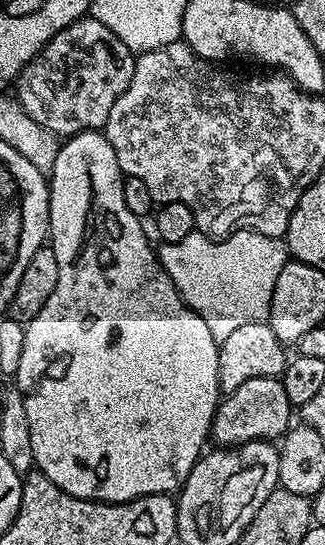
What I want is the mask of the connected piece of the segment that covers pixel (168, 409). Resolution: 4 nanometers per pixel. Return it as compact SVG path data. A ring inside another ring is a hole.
M83 130L80 134L69 135L61 143L55 166L48 174L48 185L50 187L50 232L48 244L54 250L56 264L60 268L60 276L56 279L56 289L52 292L52 296L48 296L48 300L44 303L44 308L40 308L40 312L36 312L36 316L31 322L25 323L24 353L20 355L20 368L16 375L16 381L18 381L16 382L16 389L22 393L24 412L28 412L28 432L32 432L32 456L34 457L35 467L44 476L48 476L48 480L52 480L52 484L56 484L56 488L68 492L73 498L83 498L93 502L131 502L137 498L152 496L153 494L173 495L175 492L181 491L183 484L186 483L187 476L190 475L192 468L204 453L202 445L205 444L206 438L208 442L211 437L210 425L214 422L214 414L218 410L220 401L220 391L218 389L218 347L220 344L216 340L212 340L212 332L208 329L208 324L204 324L204 320L200 315L186 305L185 300L180 296L180 292L176 292L176 284L172 284L168 272L164 272L164 268L160 264L157 249L153 245L150 247L151 235L148 230L148 235L146 235L146 230L142 227L144 225L143 219L136 217L128 208L128 204L124 204L124 175L122 169L118 166L116 152L112 152L112 144L107 140L105 133L96 130Z

